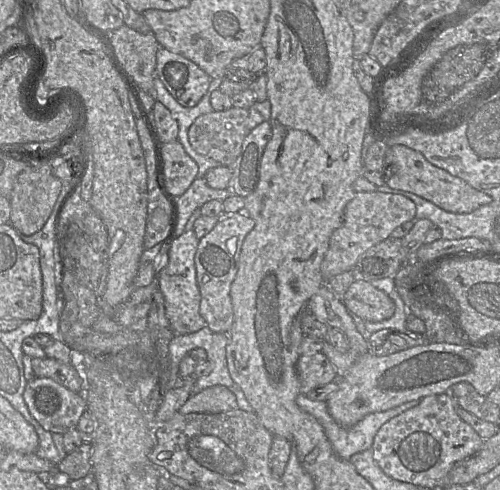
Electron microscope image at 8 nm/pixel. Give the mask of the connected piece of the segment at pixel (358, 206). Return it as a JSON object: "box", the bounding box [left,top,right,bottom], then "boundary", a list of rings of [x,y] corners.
{"box":[321,192,416,281],"boundary":[[[355,192],[345,207],[342,225],[336,229],[329,241],[329,248],[321,263],[324,281],[354,268],[358,258],[368,249],[390,237],[392,231],[401,224],[415,221],[416,206],[401,194],[388,192]]]}

